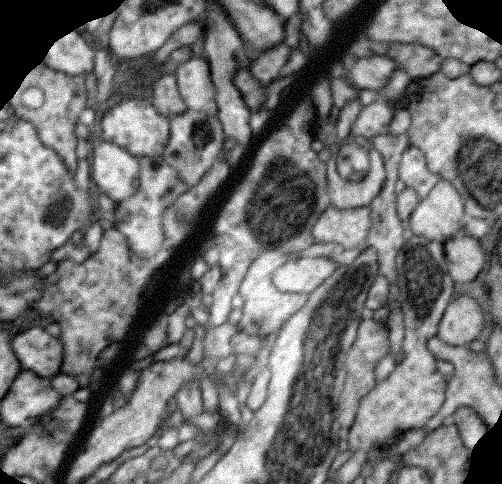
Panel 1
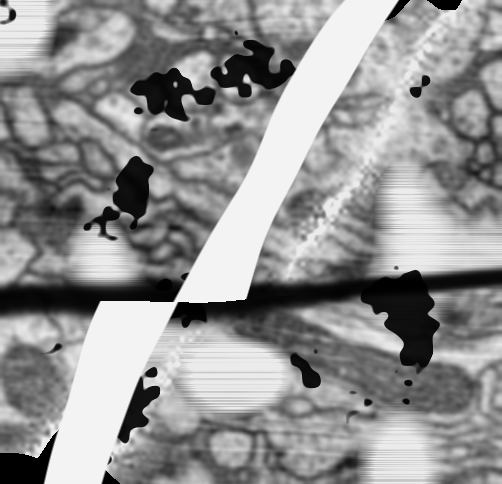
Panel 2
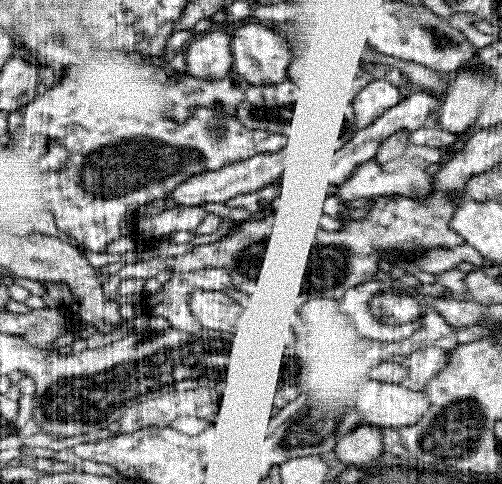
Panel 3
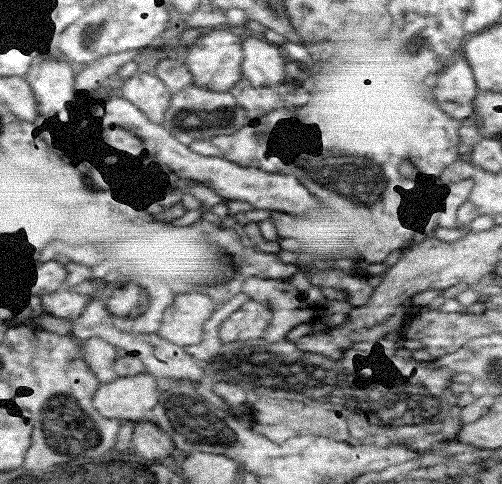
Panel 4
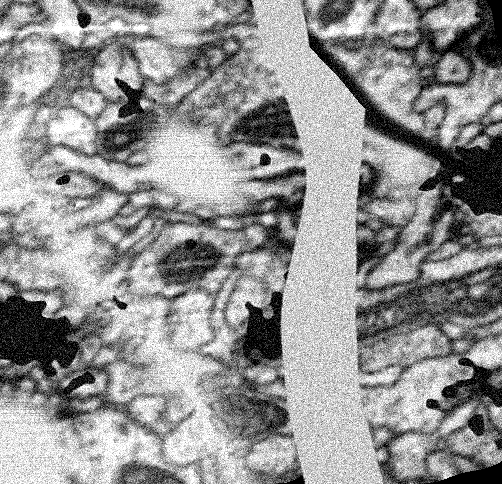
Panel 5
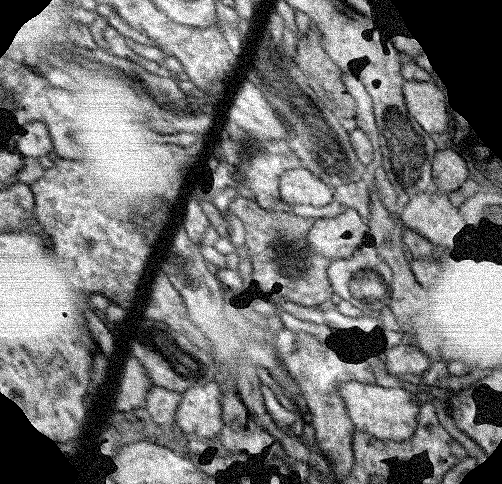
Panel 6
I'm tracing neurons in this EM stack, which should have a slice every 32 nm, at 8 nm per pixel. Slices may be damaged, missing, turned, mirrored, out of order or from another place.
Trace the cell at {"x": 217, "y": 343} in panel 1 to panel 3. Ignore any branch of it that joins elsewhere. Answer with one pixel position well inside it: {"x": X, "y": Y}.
{"x": 128, "y": 287}

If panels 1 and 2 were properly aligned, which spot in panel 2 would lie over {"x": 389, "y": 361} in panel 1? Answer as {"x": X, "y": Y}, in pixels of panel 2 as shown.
{"x": 294, "y": 408}

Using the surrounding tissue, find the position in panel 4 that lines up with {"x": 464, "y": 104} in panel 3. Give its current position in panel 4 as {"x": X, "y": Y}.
{"x": 56, "y": 99}

